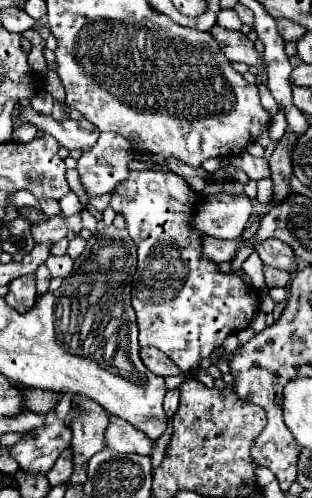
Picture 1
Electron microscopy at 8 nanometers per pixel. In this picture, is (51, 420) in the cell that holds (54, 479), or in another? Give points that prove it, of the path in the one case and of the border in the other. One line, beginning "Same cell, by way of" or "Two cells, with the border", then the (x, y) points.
Two cells, with the border (47, 476), (47, 473), (53, 468), (53, 465), (56, 464), (57, 459), (61, 456), (61, 453), (65, 452), (65, 449), (70, 448)

